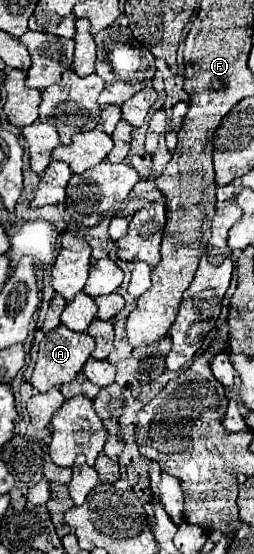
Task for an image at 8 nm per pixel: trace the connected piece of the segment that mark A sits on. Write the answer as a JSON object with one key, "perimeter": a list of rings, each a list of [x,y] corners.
{"perimeter":[[[58,326],[54,330],[50,330],[42,342],[40,342],[40,350],[38,350],[38,362],[32,370],[30,382],[38,392],[46,392],[52,386],[62,386],[66,382],[72,382],[76,378],[76,374],[82,370],[84,362],[90,358],[94,350],[94,340],[84,334],[84,332],[72,332],[66,326]]]}

